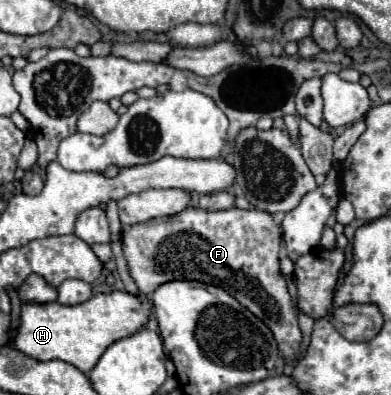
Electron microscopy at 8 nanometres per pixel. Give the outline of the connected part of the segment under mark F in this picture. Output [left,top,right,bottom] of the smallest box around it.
[122,207,302,363]

